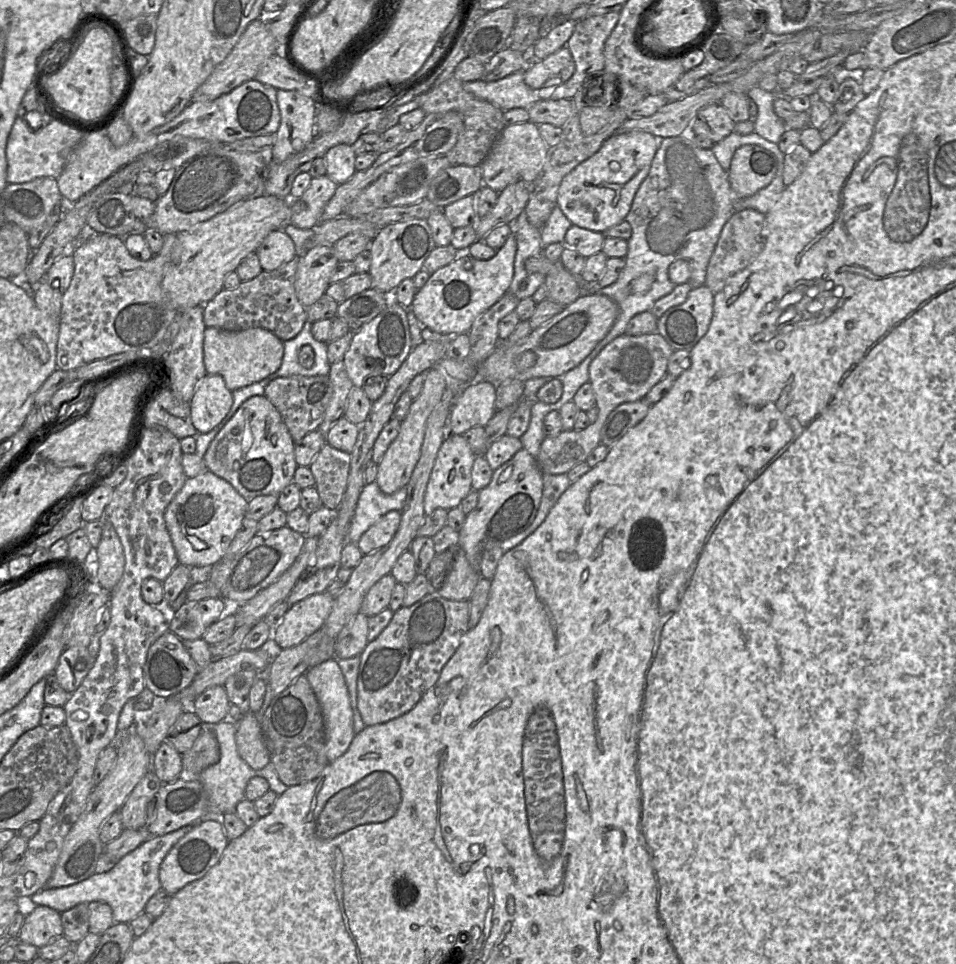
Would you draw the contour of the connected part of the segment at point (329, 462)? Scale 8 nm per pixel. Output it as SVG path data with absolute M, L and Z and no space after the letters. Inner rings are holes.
M325 443L309 466L321 503L332 512L338 509L346 490L350 459L350 453Z

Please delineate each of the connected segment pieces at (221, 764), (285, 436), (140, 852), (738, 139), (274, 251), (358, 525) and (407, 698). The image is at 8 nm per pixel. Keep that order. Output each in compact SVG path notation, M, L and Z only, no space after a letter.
M224 720L217 724L202 723L202 729L203 728L214 731L220 749L219 761L207 767L197 776L208 801L208 814L204 817L204 820L221 819L225 814L235 812L237 804L245 799L245 789L248 781L255 776L265 778L269 783L269 789L278 796L286 791L288 786L280 781L274 769L274 765L271 762L260 770L254 770L240 757L235 740L237 730L235 723L229 720Z
M264 395L252 396L239 407L213 439L203 459L209 471L229 482L247 501L260 495L278 495L293 482L298 467L294 440Z
M185 826L162 836L150 836L135 850L120 859L110 871L94 873L89 878L66 887L42 889L34 894L25 906L46 906L61 914L81 903L102 901L112 908L115 923L129 923L143 913L148 900L160 890L159 869L163 859L193 826Z
M732 132L729 136L714 144L712 151L722 168L728 172L736 150L748 144L757 145L771 151L776 156L778 164L784 163L785 154L780 151L777 143L766 140L755 132L747 135Z
M283 231L270 232L256 250L264 271L273 271L296 257L293 240Z
M376 481L365 484L348 528L348 541L357 544L362 534L387 512L402 511L406 497L406 486L393 494L385 494Z
M435 593L394 612L386 628L359 655L357 708L365 726L394 719L415 706L468 632L469 612L469 600L448 600Z

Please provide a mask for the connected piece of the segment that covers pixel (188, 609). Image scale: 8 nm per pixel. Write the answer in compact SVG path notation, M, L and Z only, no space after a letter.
M222 598L186 601L177 611L170 611L169 631L181 640L200 639L206 629L224 615L225 610Z

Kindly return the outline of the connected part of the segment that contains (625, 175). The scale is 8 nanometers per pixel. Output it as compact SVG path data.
M644 131L615 133L594 155L563 178L557 206L573 225L580 228L602 233L620 224L626 219L635 194L650 171L662 139Z

